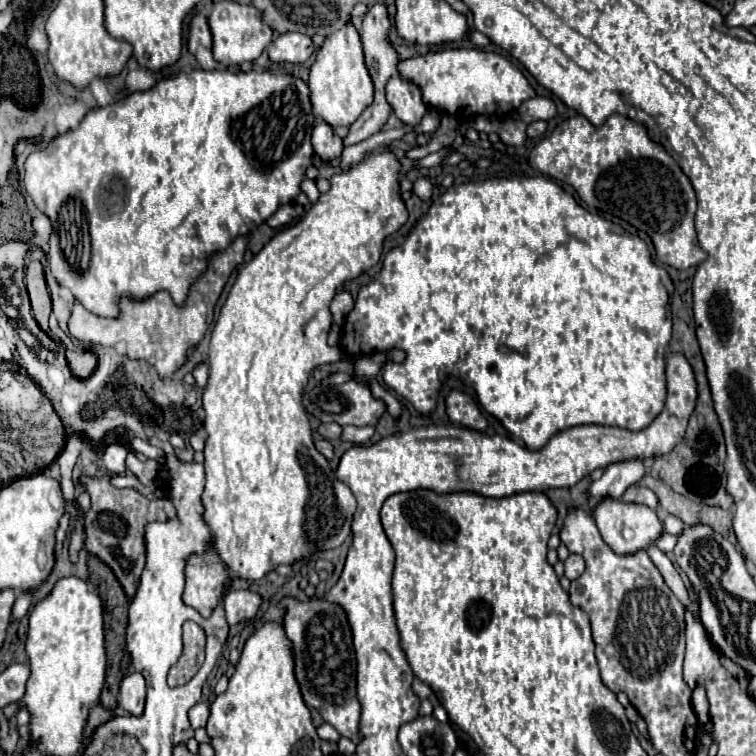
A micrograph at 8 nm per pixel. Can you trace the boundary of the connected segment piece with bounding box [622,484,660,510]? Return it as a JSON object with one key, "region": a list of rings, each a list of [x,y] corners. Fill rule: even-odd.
{"region":[[[640,484],[630,486],[630,488],[626,490],[626,494],[622,496],[622,500],[624,500],[624,502],[640,502],[640,504],[646,504],[646,506],[650,506],[650,508],[654,508],[654,510],[658,510],[658,506],[660,506],[660,502],[656,500],[656,494],[654,494],[650,488],[640,486]]]}

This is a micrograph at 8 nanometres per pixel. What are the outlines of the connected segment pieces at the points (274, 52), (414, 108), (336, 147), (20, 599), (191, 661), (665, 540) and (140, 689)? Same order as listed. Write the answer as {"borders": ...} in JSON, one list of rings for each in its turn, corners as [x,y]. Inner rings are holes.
{"borders":[[[[286,32],[286,34],[280,34],[268,46],[268,54],[272,62],[300,64],[300,62],[306,62],[314,54],[314,42],[312,42],[312,36],[308,34]]],[[[400,76],[390,78],[386,84],[386,100],[400,122],[408,126],[418,126],[422,122],[426,106],[420,98],[420,90],[414,84],[404,82]]],[[[326,122],[314,126],[314,132],[312,132],[312,146],[314,146],[314,152],[330,162],[334,158],[340,158],[344,146],[342,146],[342,138],[334,132],[334,128]]],[[[18,592],[18,594],[16,594],[16,602],[14,602],[12,616],[14,616],[16,620],[20,620],[20,618],[28,612],[30,602],[32,602],[32,592]]],[[[186,622],[184,624],[184,652],[180,660],[168,672],[168,684],[172,688],[182,686],[188,680],[192,680],[192,676],[196,676],[196,672],[200,670],[204,662],[204,644],[206,644],[204,630],[194,622]]],[[[662,532],[662,534],[656,538],[656,546],[658,546],[662,552],[672,552],[676,540],[678,540],[676,536],[672,536],[672,534],[668,534],[668,532]]],[[[140,672],[126,674],[120,684],[120,702],[124,710],[128,710],[132,716],[140,716],[144,710],[146,700],[146,680],[140,676]]]]}

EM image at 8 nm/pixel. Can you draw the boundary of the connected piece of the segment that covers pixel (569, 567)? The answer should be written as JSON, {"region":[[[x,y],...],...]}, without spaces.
{"region":[[[570,554],[568,560],[564,562],[564,566],[566,566],[566,578],[568,580],[576,580],[584,572],[584,560],[578,554]]]}

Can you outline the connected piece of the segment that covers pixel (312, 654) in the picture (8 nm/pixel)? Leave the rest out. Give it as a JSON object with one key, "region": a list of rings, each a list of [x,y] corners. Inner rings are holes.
{"region":[[[286,598],[282,606],[286,608],[284,630],[296,650],[296,678],[300,682],[304,702],[310,708],[318,706],[320,716],[332,724],[340,736],[358,744],[362,706],[356,696],[356,656],[344,610],[318,598],[310,598],[306,602]]]}

